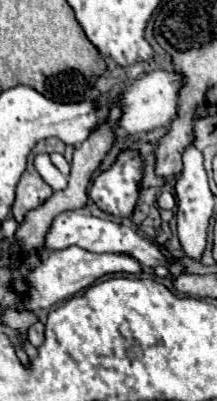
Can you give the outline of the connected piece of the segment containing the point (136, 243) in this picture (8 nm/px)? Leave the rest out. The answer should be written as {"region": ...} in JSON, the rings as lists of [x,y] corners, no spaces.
{"region":[[[73,210],[73,212],[63,212],[53,220],[53,226],[47,234],[47,250],[61,250],[67,246],[81,246],[85,250],[91,252],[115,252],[115,254],[129,254],[133,258],[137,258],[143,266],[147,268],[155,268],[155,266],[167,266],[171,270],[173,276],[179,276],[185,272],[183,264],[177,262],[173,256],[167,258],[157,246],[153,246],[151,242],[147,242],[145,238],[141,238],[137,232],[133,232],[129,226],[119,224],[119,222],[111,222],[111,220],[101,220],[91,216],[87,210]]]}

